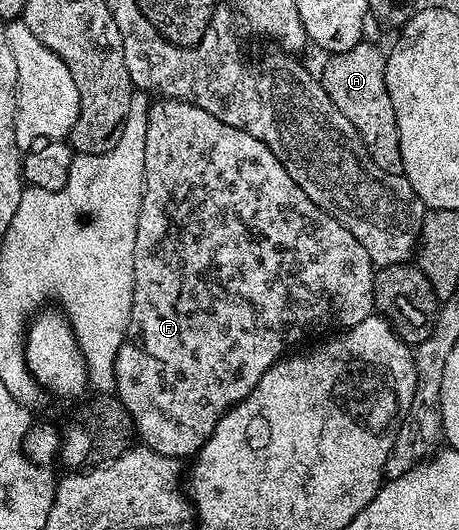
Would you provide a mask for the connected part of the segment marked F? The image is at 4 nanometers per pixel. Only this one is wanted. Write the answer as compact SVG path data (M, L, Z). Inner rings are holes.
M158 99L151 104L148 111L148 131L144 139L144 183L142 184L142 202L140 203L140 219L136 223L136 251L134 252L134 294L132 295L132 315L128 323L128 331L124 343L120 347L120 351L116 355L116 397L120 404L128 411L128 415L134 424L135 434L140 438L141 444L147 445L152 451L156 451L165 457L175 459L193 458L204 447L204 443L212 435L212 431L216 427L216 423L220 423L220 419L229 411L233 405L240 404L246 396L252 391L252 387L256 387L256 383L260 383L260 379L264 375L264 371L268 371L277 361L287 356L288 351L295 348L297 341L302 341L305 337L317 338L319 335L329 334L331 331L345 331L356 327L356 323L360 323L364 319L368 319L375 312L374 308L374 274L376 266L370 261L368 251L364 251L364 247L360 247L360 239L356 239L356 235L352 235L352 231L345 229L336 219L332 219L332 215L328 215L320 207L316 207L316 203L312 203L312 199L308 199L308 195L304 195L304 191L300 191L300 187L296 187L296 183L292 183L292 175L288 175L288 171L284 171L284 163L280 163L280 159L276 159L276 155L272 155L272 151L260 139L256 139L252 135L248 135L248 131L240 131L236 127L228 127L228 123L224 123L220 119L216 119L216 115L212 115L208 111L204 111L200 107L196 107L187 101L179 101L177 99Z

